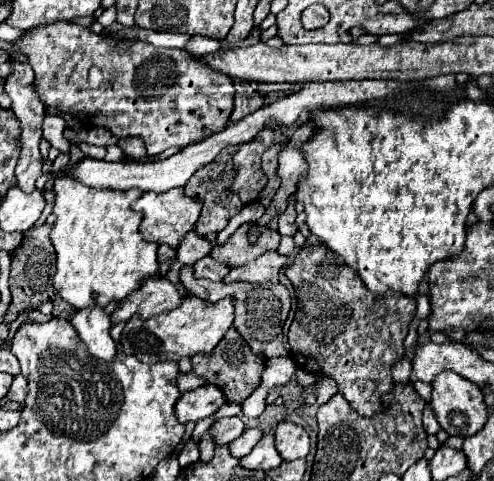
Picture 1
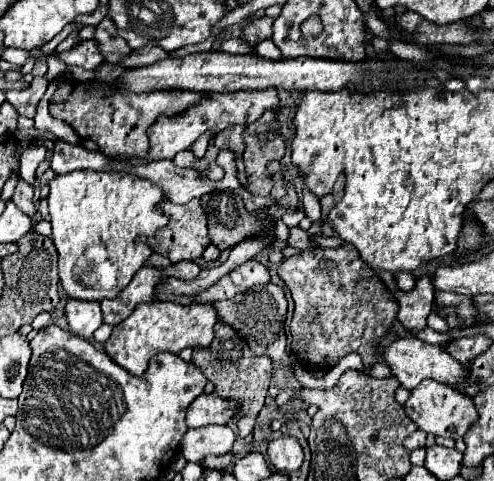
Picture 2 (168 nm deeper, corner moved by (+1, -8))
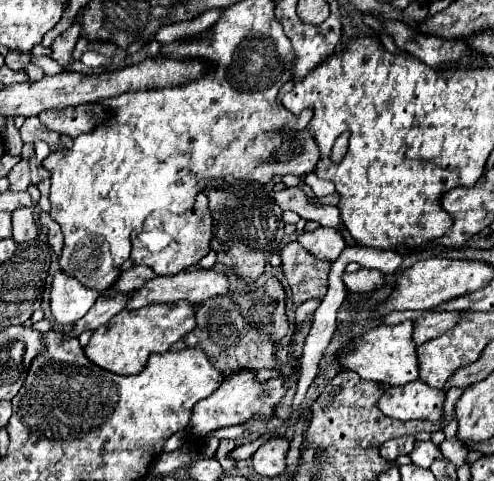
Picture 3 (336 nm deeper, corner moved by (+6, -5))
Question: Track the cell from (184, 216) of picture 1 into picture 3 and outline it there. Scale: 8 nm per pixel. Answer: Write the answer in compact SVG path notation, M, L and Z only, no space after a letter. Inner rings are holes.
M200 193L196 203L184 215L172 215L168 211L156 211L148 217L132 243L132 263L140 263L150 267L156 275L176 275L190 265L196 265L210 251L212 237L212 215L208 209L208 197Z

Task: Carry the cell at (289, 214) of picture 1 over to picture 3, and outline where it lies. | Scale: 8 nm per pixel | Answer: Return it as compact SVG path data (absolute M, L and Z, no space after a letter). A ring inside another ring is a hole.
M318 227L316 231L310 233L302 233L298 237L298 243L312 253L316 259L326 259L326 261L336 261L338 255L342 253L342 249L346 247L342 235L336 229L330 227Z

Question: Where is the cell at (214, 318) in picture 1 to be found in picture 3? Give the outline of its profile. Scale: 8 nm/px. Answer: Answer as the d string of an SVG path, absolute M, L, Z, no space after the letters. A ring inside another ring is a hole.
M178 301L170 305L150 305L138 311L120 311L104 327L92 333L90 343L84 347L84 355L92 359L94 365L116 373L116 375L136 375L144 369L150 353L164 353L174 341L180 341L188 331L196 327L194 307L190 303Z

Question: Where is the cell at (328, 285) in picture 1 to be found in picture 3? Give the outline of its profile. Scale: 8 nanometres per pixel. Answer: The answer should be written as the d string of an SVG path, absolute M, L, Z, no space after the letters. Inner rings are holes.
M298 241L288 243L280 251L280 257L284 261L284 275L292 287L294 307L310 297L322 299L326 295L326 281L330 271L328 261L318 261L306 249L302 249Z

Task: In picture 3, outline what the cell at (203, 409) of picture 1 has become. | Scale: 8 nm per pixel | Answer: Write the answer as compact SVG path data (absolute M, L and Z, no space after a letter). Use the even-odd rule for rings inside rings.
M242 369L236 375L228 375L222 383L222 387L210 395L208 399L196 403L190 425L188 425L188 435L190 439L198 439L204 437L206 433L220 429L220 427L228 427L228 425L242 425L250 419L260 419L260 421L268 421L274 417L274 411L278 407L278 401L286 395L286 387L284 387L284 379L282 375L272 377L268 381L258 381L256 373L250 369Z

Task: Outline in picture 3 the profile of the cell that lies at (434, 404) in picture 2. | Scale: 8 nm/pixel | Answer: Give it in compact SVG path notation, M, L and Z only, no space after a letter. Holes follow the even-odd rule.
M410 381L400 387L386 387L376 403L378 409L392 419L426 419L430 423L442 423L442 403L446 393L428 387L422 381Z

